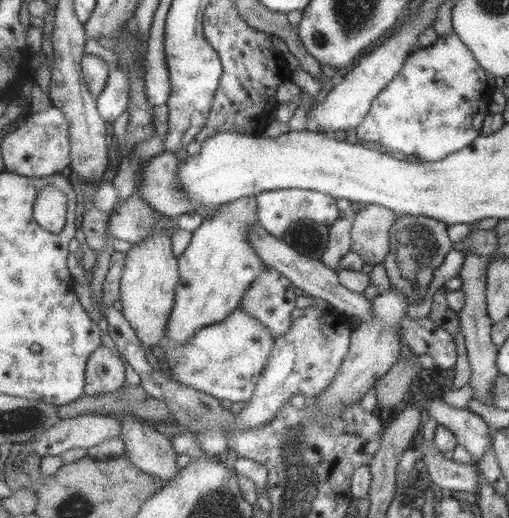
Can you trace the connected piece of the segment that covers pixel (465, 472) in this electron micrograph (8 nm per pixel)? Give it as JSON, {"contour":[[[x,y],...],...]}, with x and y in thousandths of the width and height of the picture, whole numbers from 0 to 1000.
{"contour":[[[833,849],[821,863],[819,876],[829,884],[847,931],[862,938],[872,952],[900,946],[931,950],[935,956],[939,950],[935,944],[939,909],[931,898],[872,884],[851,855],[833,853]]]}

